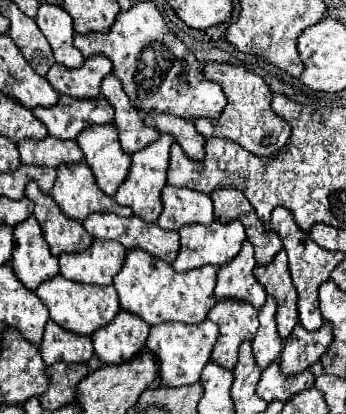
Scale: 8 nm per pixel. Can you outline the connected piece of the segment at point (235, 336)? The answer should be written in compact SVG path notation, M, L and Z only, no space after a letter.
M221 300L213 306L207 318L219 326L211 360L227 370L233 370L237 364L239 344L253 340L259 328L257 310L251 304L237 304L237 300Z

